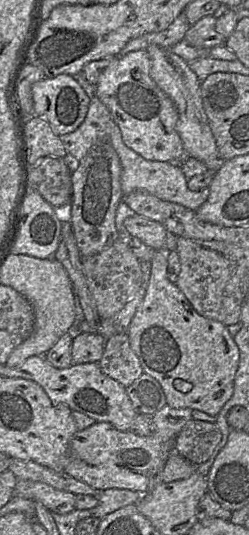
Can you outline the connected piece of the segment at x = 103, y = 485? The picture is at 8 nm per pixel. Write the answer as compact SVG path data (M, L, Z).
M164 406L151 416L153 432L149 436L139 436L133 431L120 431L108 422L95 422L83 430L78 430L70 441L70 458L64 472L82 481L97 491L106 489L128 489L145 494L151 491L151 484L158 471L162 470L168 457L175 452L175 439L184 426L192 419L192 409Z

